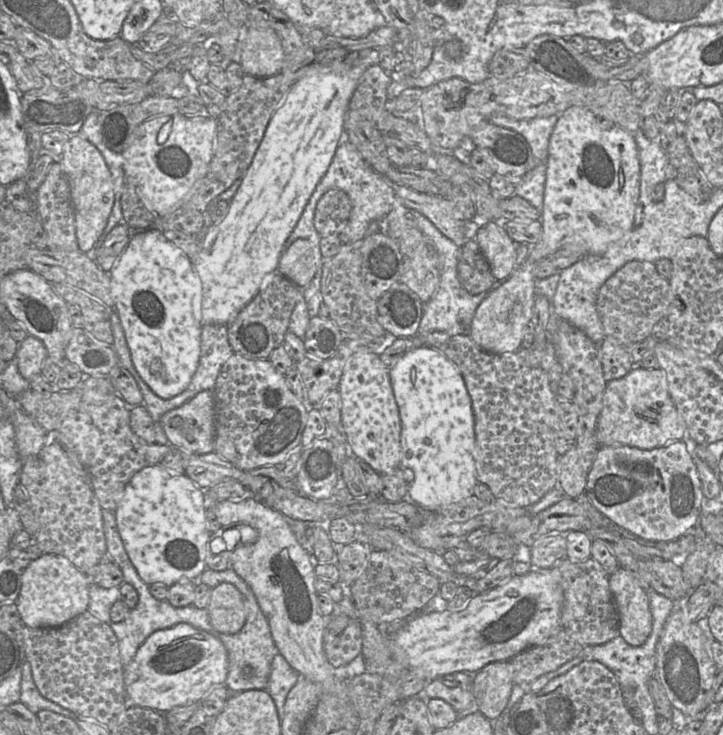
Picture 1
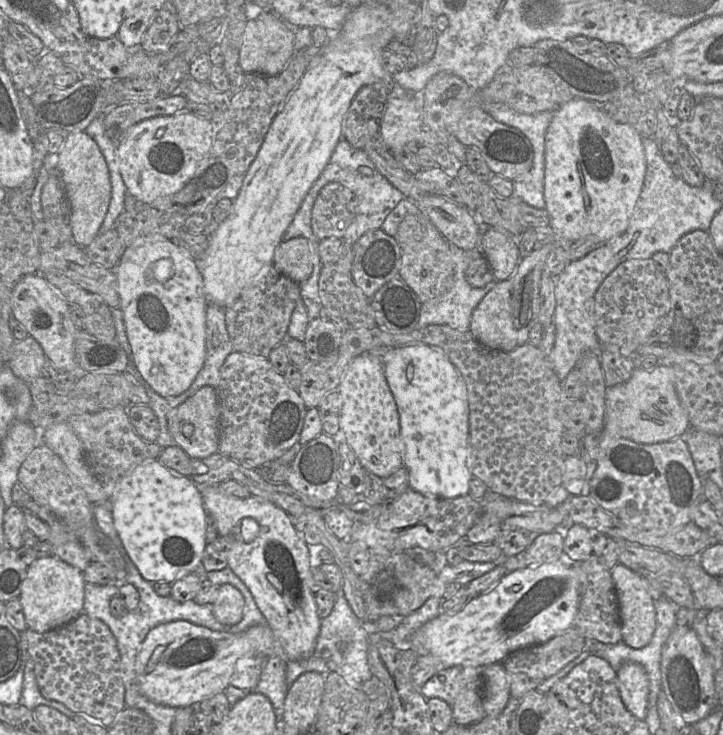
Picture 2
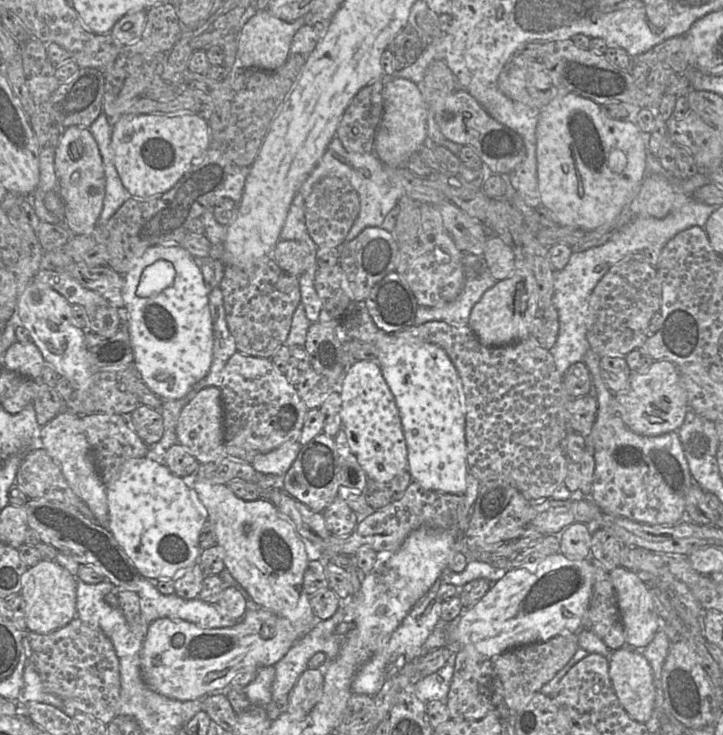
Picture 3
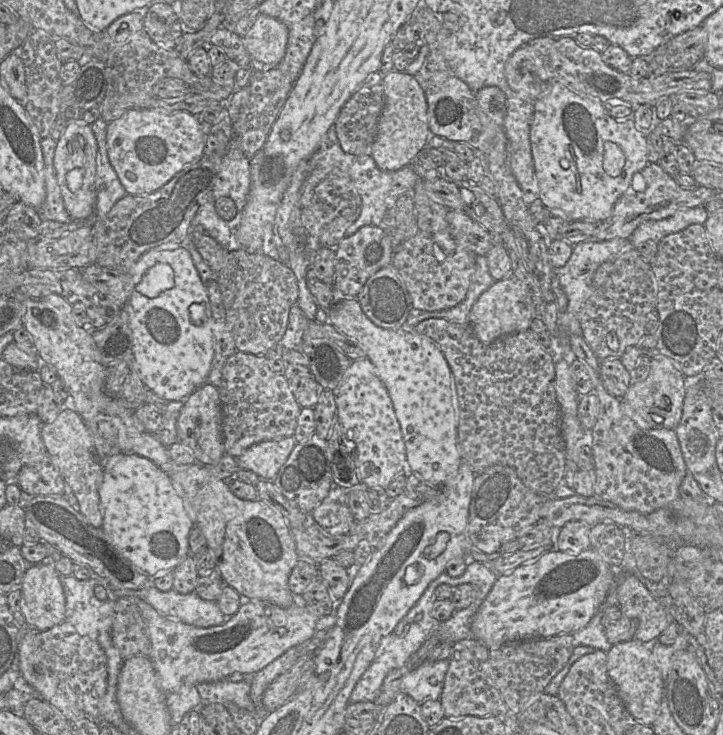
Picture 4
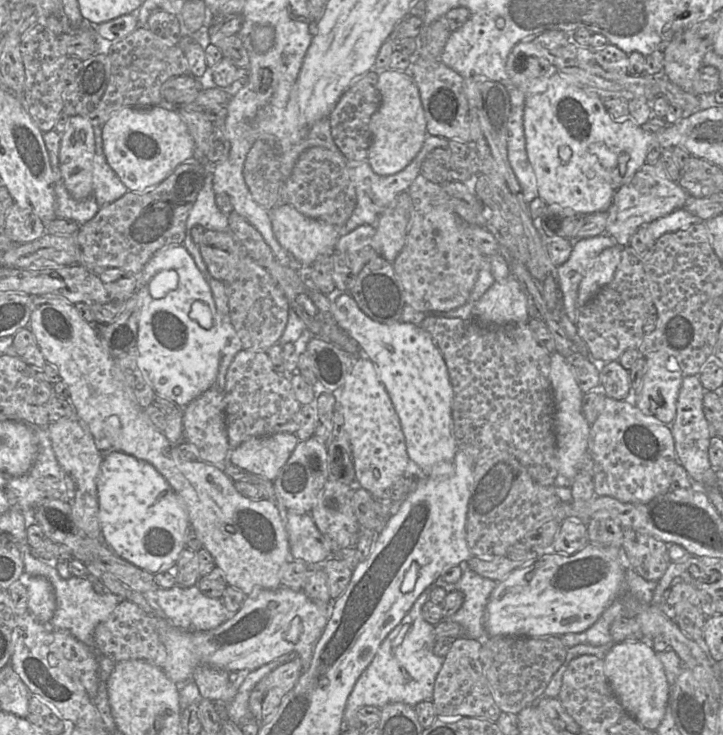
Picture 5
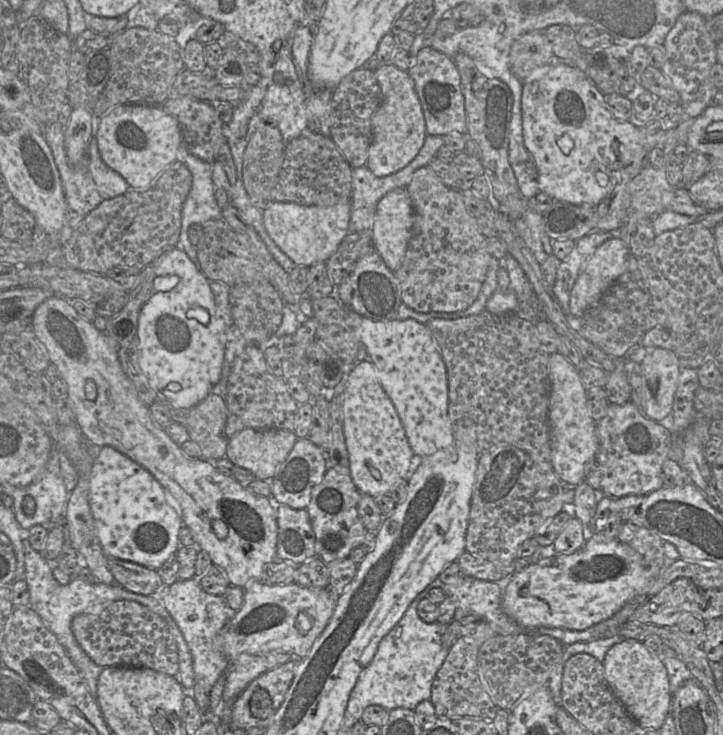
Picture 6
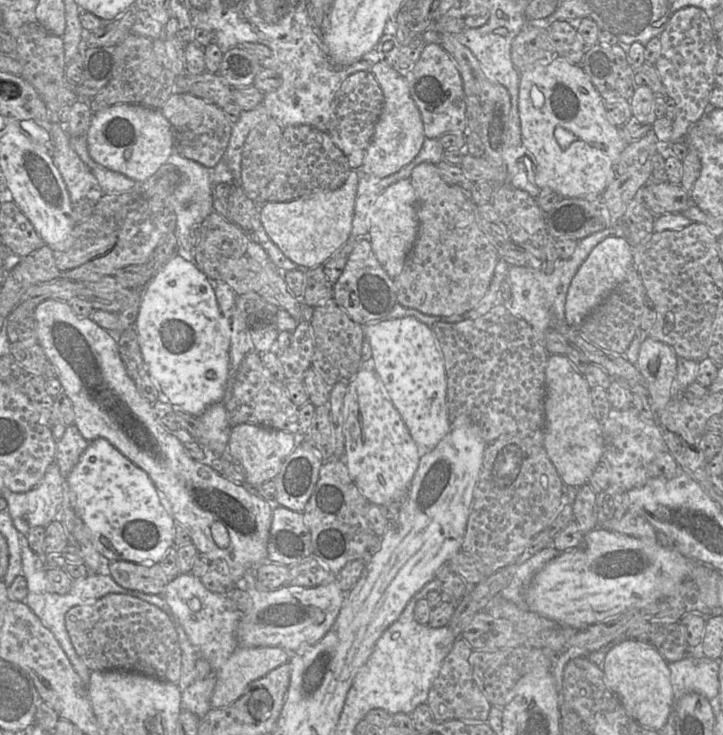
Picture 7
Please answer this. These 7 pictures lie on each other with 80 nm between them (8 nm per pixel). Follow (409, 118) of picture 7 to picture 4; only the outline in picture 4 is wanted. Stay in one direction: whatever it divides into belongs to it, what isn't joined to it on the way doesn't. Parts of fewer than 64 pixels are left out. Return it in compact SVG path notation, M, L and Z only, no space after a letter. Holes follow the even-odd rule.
M392 70L382 76L384 107L379 117L371 156L384 171L397 171L411 164L431 136L428 105L417 79L404 71Z

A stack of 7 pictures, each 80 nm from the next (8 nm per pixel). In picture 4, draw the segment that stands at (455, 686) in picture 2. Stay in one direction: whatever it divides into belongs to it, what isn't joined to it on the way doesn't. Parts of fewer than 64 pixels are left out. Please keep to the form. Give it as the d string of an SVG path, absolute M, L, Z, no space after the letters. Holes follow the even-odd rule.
M449 660L424 661L416 669L403 677L400 692L412 697L418 703L439 700Z

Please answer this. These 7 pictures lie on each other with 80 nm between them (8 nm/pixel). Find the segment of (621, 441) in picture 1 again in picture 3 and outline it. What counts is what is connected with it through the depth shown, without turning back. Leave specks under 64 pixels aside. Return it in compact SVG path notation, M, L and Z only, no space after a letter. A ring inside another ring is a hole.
M654 361L645 374L632 371L627 388L615 394L618 413L624 424L635 434L659 436L677 432L689 409L687 393L682 386L677 367L669 361Z

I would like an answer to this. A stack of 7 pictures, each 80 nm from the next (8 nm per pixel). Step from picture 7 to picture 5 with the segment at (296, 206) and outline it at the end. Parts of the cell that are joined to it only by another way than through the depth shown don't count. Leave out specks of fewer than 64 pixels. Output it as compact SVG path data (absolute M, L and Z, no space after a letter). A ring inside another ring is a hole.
M279 203L269 211L276 239L300 265L311 265L321 255L333 255L336 243L341 236L341 227L307 217L288 203Z

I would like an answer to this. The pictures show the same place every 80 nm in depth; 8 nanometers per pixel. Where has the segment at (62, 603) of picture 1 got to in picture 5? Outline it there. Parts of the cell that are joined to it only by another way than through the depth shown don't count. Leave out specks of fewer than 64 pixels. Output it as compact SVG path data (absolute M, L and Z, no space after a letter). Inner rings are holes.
M26 577L28 591L28 612L39 622L48 625L55 609L56 599L53 589L43 577Z

